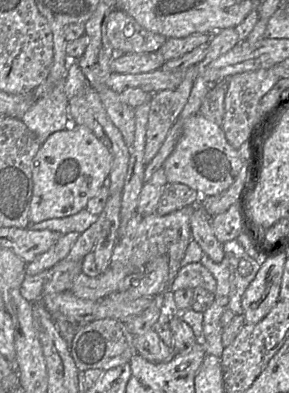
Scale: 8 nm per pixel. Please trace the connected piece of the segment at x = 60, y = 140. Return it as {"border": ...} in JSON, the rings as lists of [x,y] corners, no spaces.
{"border":[[[72,124],[72,127],[51,134],[41,143],[32,163],[33,190],[29,211],[30,223],[63,218],[84,210],[88,201],[103,187],[110,174],[112,163],[113,157],[109,148],[86,126]]]}

